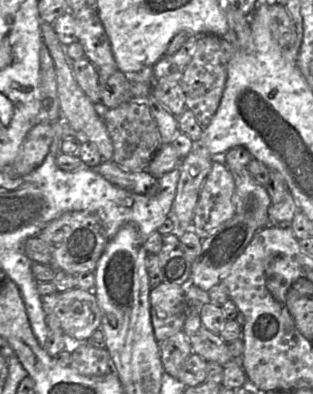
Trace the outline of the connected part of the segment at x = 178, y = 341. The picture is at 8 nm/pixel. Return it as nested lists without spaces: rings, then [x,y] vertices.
[[[183,330],[159,342],[163,368],[173,378],[178,377],[185,361],[193,352]]]

